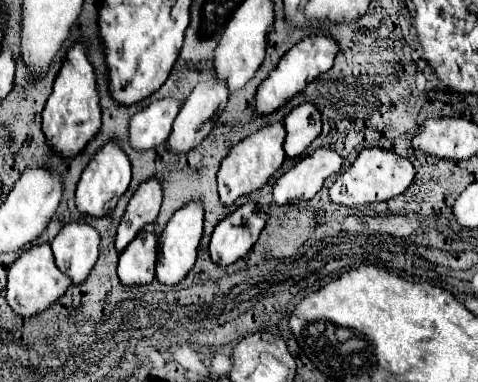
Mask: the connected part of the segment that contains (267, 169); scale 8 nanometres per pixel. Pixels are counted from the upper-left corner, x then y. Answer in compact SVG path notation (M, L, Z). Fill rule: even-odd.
M274 122L264 126L262 130L254 132L250 138L244 138L230 154L222 160L222 166L218 170L218 194L222 204L230 206L238 196L250 194L266 184L266 180L282 166L286 152L284 152L284 138L286 128L282 122Z

